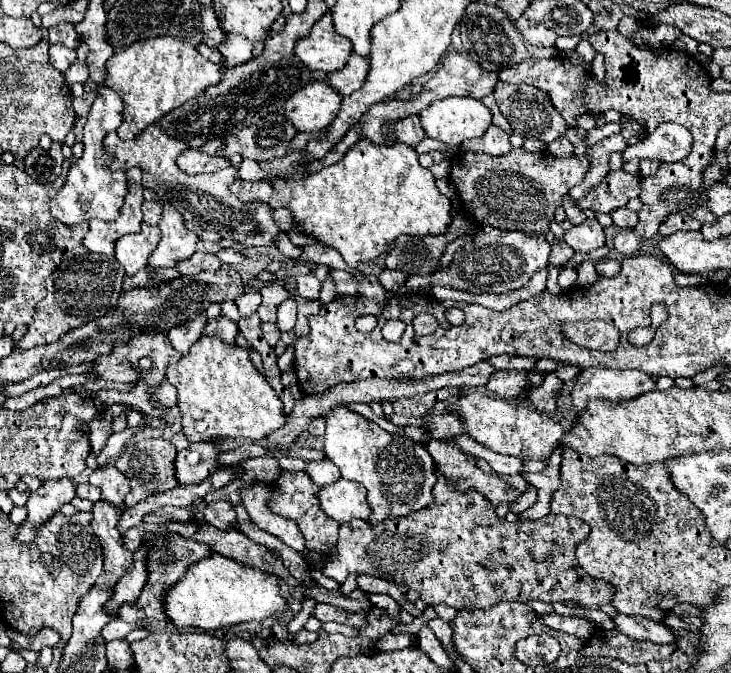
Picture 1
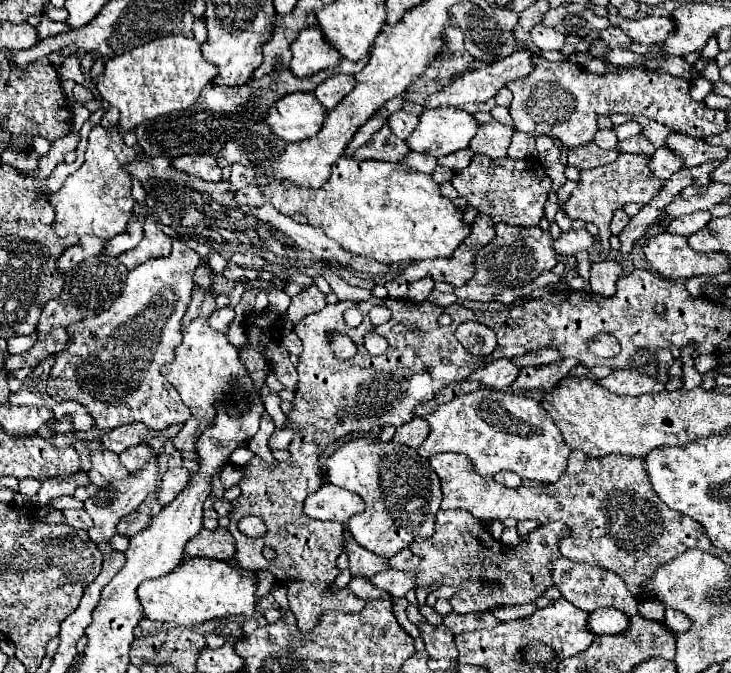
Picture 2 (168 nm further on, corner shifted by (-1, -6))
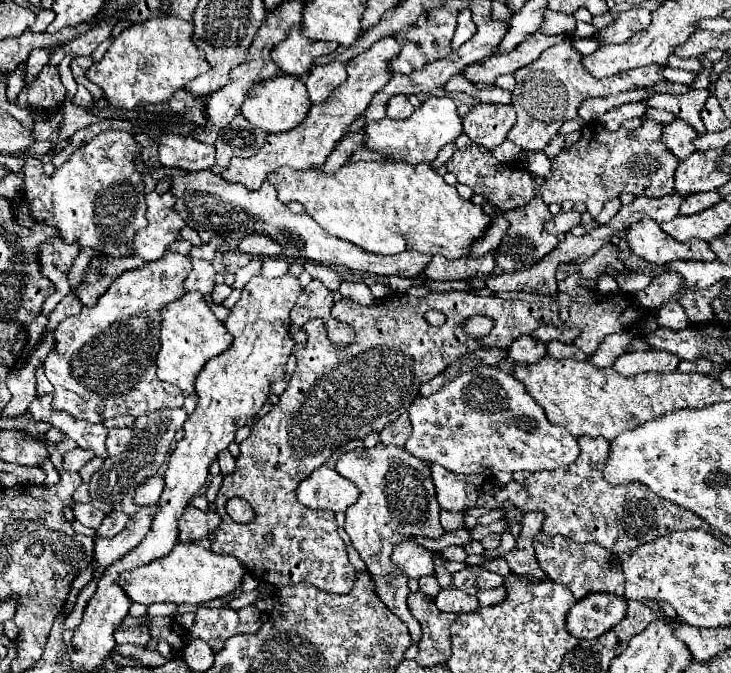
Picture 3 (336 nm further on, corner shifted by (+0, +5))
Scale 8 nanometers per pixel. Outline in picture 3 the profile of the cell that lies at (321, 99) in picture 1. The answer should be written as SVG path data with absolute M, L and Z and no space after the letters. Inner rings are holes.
M285 75L285 77L275 77L275 79L271 77L257 83L249 91L245 103L241 105L241 115L249 119L255 127L267 133L281 133L281 131L291 131L293 127L301 125L309 109L311 109L311 99L305 89L305 83L301 79L293 79L291 75Z

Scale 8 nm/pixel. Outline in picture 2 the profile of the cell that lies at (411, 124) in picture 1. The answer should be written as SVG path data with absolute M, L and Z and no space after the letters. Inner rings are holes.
M404 110L388 116L388 126L390 126L392 134L396 134L400 140L406 140L410 136L410 132L416 128L416 124L418 124L418 118Z

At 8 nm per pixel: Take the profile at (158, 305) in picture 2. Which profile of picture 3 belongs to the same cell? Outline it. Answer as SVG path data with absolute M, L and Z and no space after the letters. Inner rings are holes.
M165 251L165 257L125 271L93 307L83 307L79 315L57 325L55 347L43 361L45 375L55 387L53 409L103 423L119 415L139 417L165 407L183 407L185 393L157 379L155 359L161 345L161 311L185 295L183 281L189 269L191 257Z

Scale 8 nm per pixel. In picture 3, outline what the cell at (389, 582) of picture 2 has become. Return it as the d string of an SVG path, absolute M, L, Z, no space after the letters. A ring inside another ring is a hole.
M405 539L403 543L399 543L393 549L391 561L409 577L409 579L421 579L423 575L431 573L431 565L433 563L433 555L423 549L421 545L413 543L411 539Z

